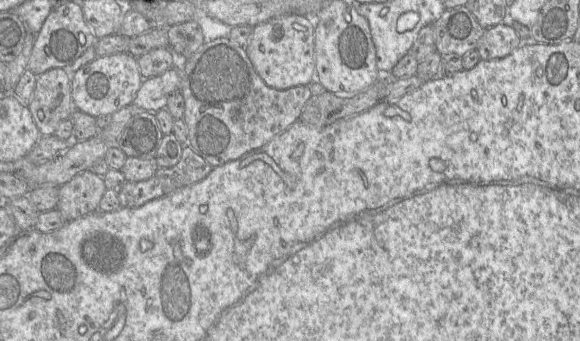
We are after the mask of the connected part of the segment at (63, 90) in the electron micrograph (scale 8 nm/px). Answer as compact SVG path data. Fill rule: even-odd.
M57 67L37 76L28 108L41 136L54 135L59 123L74 112L68 73Z

